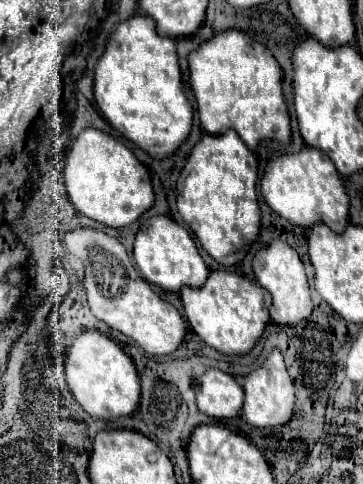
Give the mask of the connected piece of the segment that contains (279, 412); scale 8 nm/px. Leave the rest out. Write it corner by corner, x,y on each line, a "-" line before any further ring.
274,348
268,354
268,360
260,368
244,376
244,392
246,392
246,400
242,406
242,418
248,424
258,426
258,428
276,428
280,424
286,424
292,418
294,384
292,384
292,378
288,376
282,352
278,348

